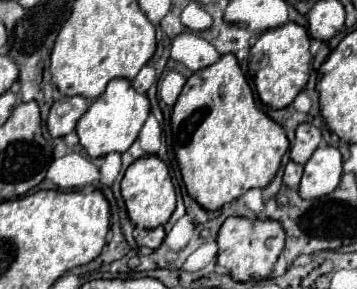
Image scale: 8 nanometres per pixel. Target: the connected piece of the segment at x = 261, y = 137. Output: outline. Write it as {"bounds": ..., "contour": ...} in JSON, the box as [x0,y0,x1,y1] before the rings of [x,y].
{"bounds":[171,54,289,210],"contour":[[[223,54],[215,64],[195,72],[187,80],[173,106],[171,134],[185,188],[189,196],[195,198],[205,210],[219,210],[225,202],[243,196],[243,190],[265,188],[277,174],[281,158],[289,148],[285,130],[257,106],[253,90],[235,54]]]}

